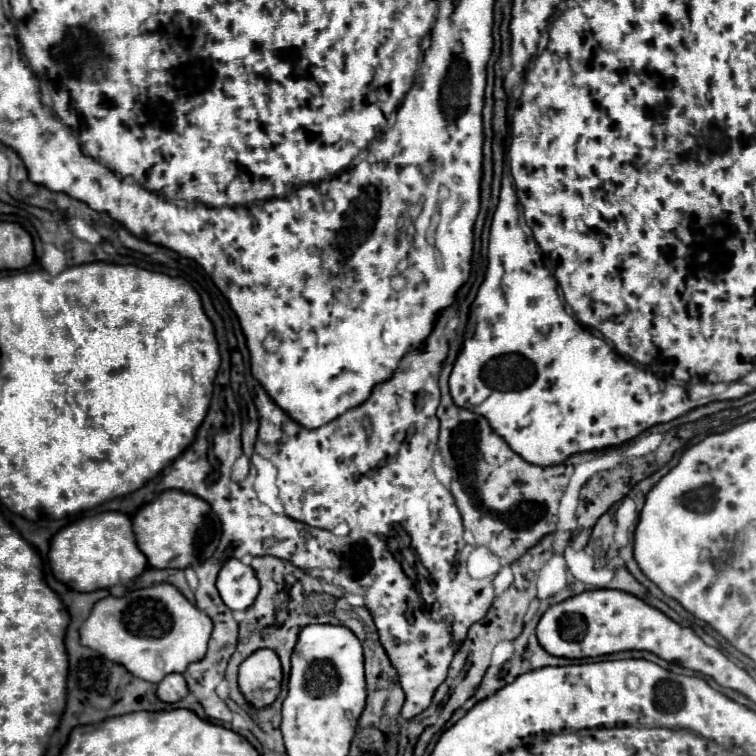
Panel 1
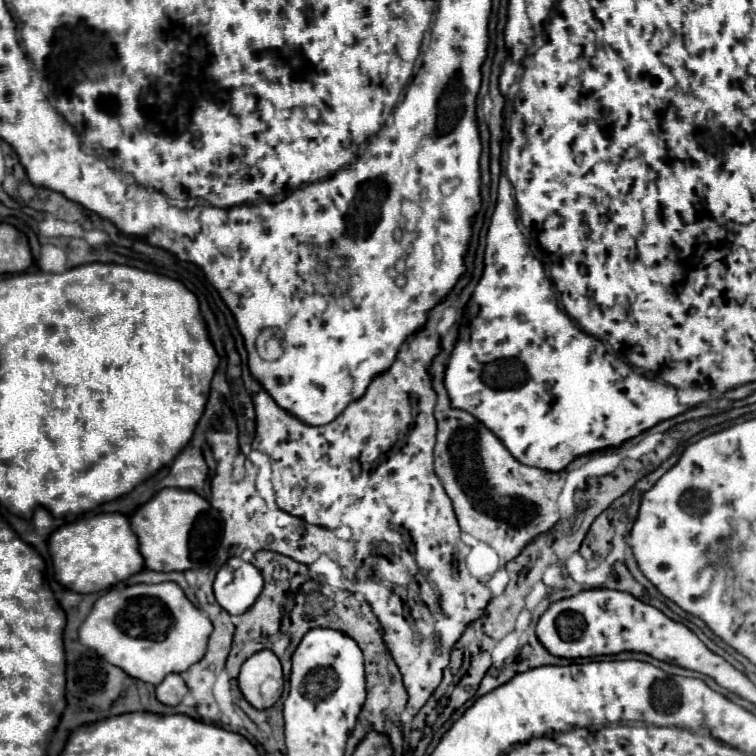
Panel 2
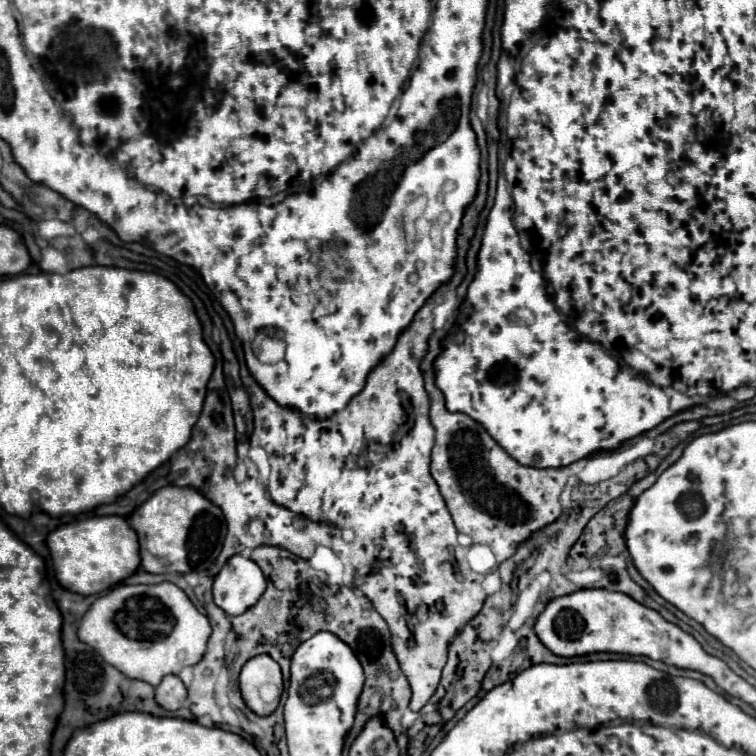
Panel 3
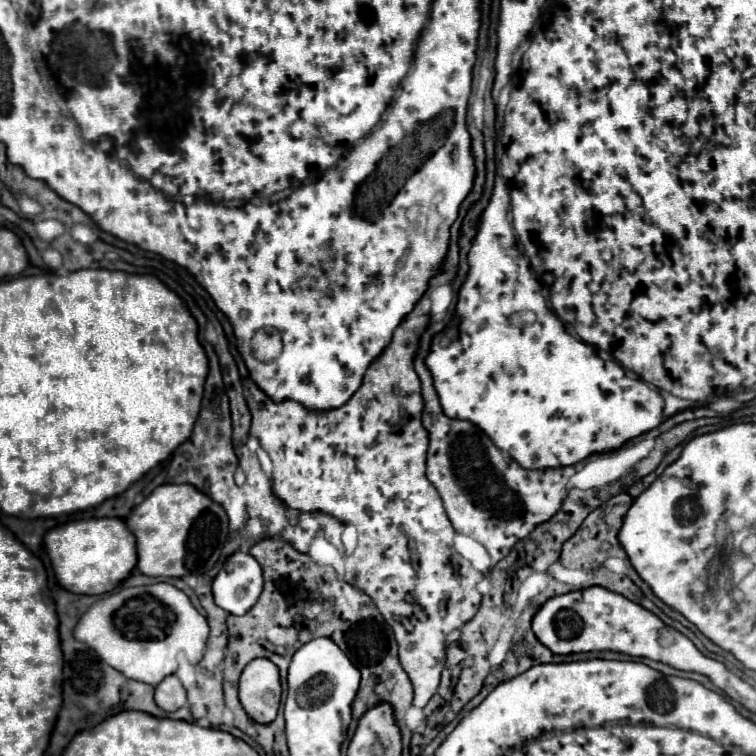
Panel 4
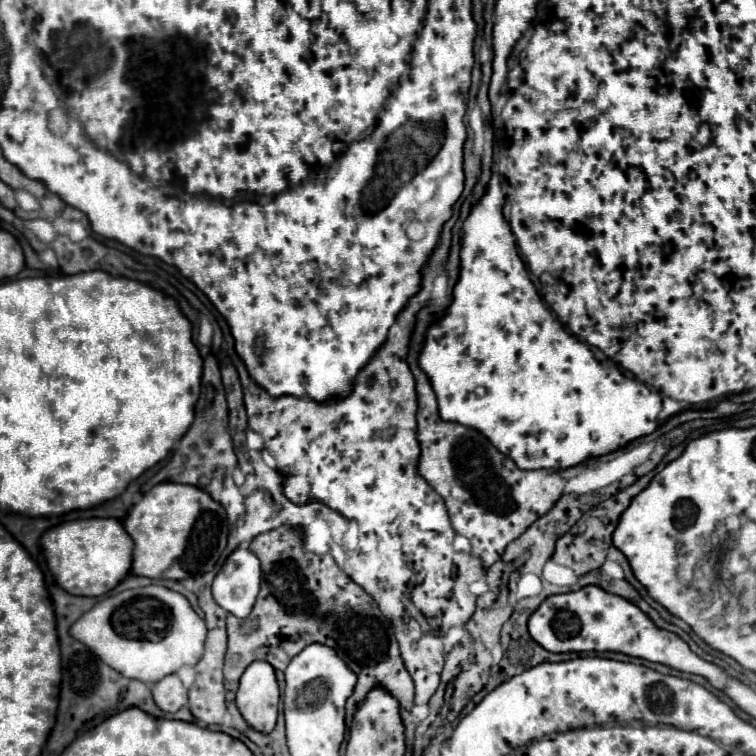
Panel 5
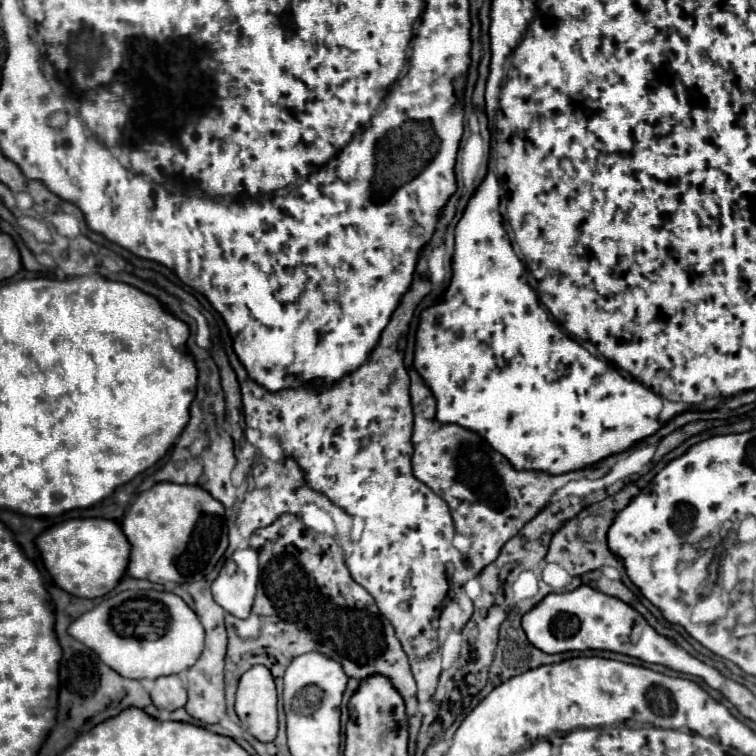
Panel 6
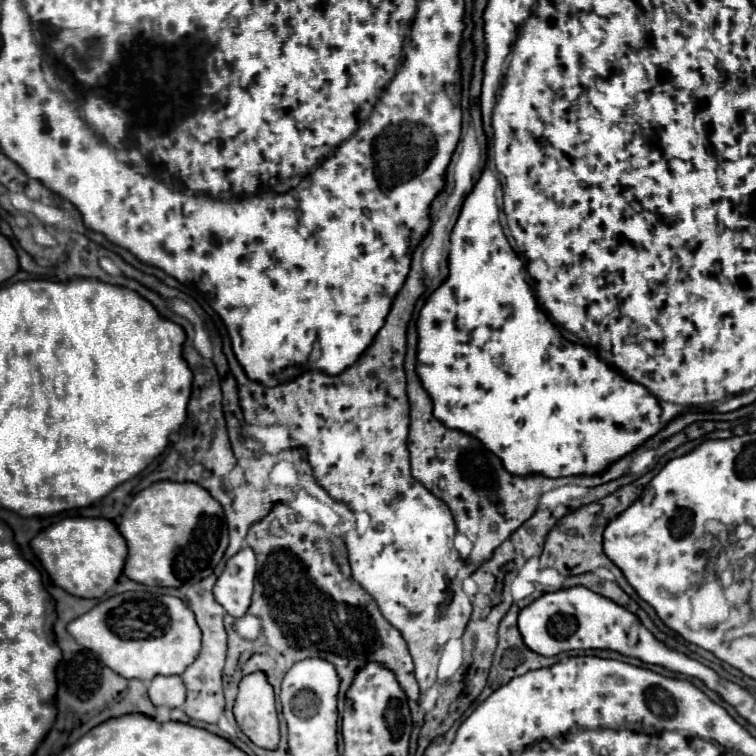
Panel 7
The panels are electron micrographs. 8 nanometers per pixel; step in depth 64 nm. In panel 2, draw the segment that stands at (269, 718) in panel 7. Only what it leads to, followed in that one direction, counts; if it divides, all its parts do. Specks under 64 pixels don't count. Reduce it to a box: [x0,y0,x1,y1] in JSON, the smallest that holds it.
[238,650,282,710]

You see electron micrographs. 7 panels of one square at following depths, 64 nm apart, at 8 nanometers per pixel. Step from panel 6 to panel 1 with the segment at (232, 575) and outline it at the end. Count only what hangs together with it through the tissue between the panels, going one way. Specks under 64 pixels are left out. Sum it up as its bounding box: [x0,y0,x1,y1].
[216,558,260,610]

